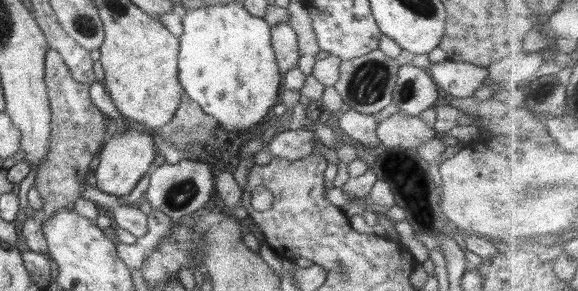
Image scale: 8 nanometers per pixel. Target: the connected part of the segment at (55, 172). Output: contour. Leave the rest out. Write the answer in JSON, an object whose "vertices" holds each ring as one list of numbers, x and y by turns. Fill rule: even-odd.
{"vertices":[[50,48,47,50,44,62,44,83,52,114,52,131,49,137,51,149,43,159,43,163,39,165,37,176,32,181,33,189,39,192,44,204,32,217,26,217,21,233,30,249,47,256,47,260,51,262,51,269,55,269,56,263,48,254,42,225,61,209,69,209,69,211,74,209,77,199,81,198,81,183,86,183,85,177,93,157,97,157,101,141,106,137,109,119,105,118,91,101,90,85,75,81,63,64,58,51]]}

